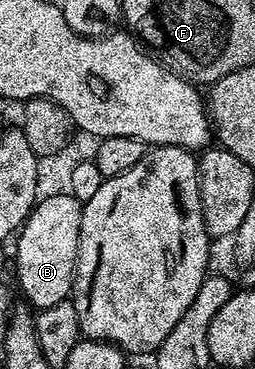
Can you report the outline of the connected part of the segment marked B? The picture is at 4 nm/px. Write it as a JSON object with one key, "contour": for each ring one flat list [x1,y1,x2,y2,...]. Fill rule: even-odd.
{"contour":[[70,192,42,196,16,234,17,285,34,310,70,300,81,238,81,207,82,202]]}

